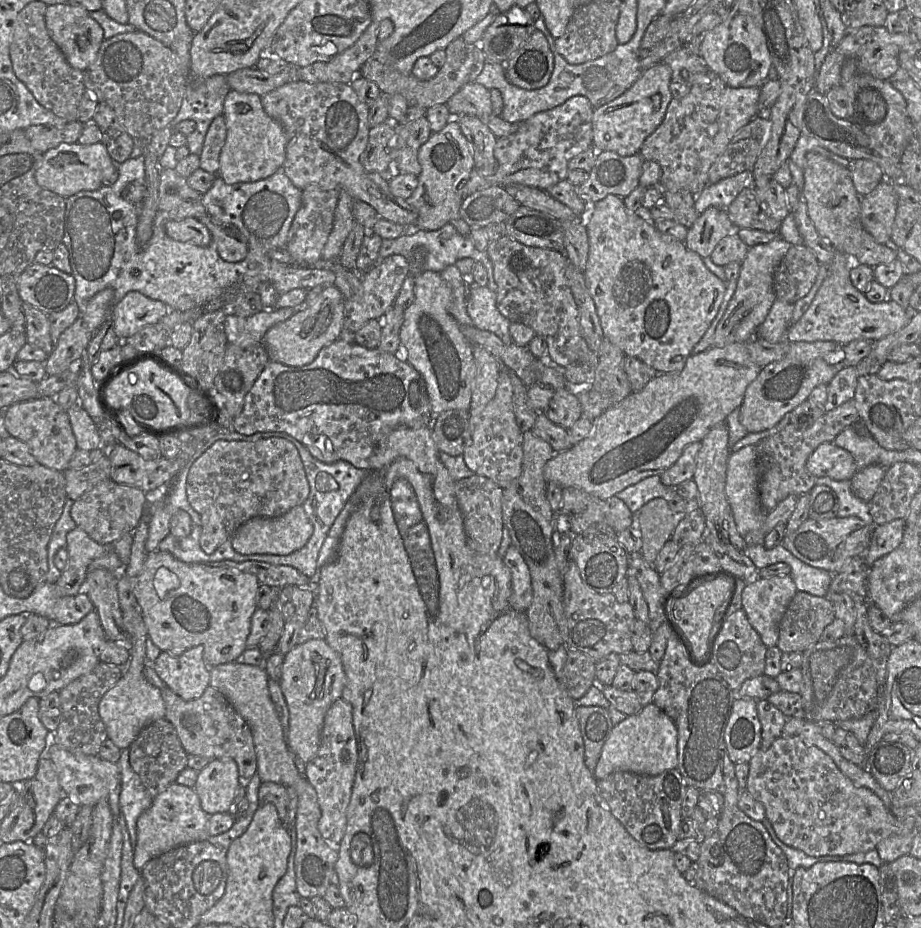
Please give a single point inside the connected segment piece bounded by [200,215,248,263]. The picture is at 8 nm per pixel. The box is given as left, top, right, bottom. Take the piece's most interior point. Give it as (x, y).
(231, 245)

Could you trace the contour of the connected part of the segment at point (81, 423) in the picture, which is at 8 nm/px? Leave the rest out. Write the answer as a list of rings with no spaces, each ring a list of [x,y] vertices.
[[[80,403],[74,404],[66,412],[69,417],[77,448],[82,450],[100,448],[102,446],[102,440],[97,427]]]

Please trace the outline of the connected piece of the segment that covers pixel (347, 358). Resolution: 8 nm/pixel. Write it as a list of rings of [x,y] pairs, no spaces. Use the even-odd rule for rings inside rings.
[[[337,339],[323,347],[317,357],[309,364],[301,367],[292,367],[270,360],[260,373],[250,391],[244,398],[241,413],[232,421],[232,428],[242,435],[252,435],[256,432],[284,432],[298,440],[317,460],[324,463],[334,463],[345,460],[355,468],[370,471],[370,458],[374,454],[377,444],[392,430],[397,427],[422,428],[431,427],[433,413],[426,390],[425,382],[420,373],[414,369],[401,355],[382,352],[377,348],[368,349],[356,343],[348,343]]]

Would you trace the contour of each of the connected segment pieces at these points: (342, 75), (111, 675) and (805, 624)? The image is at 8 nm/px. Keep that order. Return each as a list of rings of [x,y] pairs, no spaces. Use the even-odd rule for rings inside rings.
[[[372,22],[349,48],[327,62],[297,68],[297,80],[308,83],[349,84],[361,66],[374,57],[378,44],[378,22]]]
[[[99,662],[89,673],[80,676],[59,691],[61,722],[52,734],[51,743],[72,753],[98,756],[102,743],[108,738],[105,725],[100,718],[98,706],[103,695],[121,678],[121,668]]]
[[[797,591],[781,619],[777,647],[783,653],[803,653],[821,640],[824,629],[835,619],[827,597]]]

